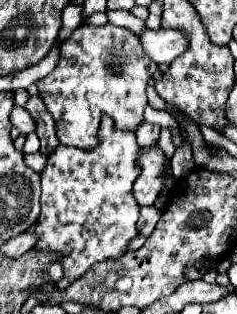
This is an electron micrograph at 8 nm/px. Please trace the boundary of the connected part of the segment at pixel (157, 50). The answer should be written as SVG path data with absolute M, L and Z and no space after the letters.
M160 28L158 32L146 30L140 42L144 44L146 54L156 64L174 62L180 54L188 50L188 36L182 30L166 30L166 28Z

